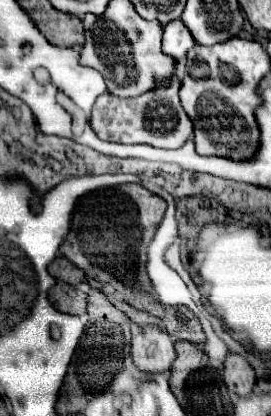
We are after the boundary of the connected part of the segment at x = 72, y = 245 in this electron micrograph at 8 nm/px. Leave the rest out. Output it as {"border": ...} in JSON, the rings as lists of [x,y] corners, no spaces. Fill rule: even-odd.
{"border":[[[122,184],[116,188],[104,188],[96,190],[94,194],[86,194],[76,204],[70,232],[62,242],[60,254],[102,284],[118,280],[124,286],[138,288],[138,292],[142,292],[144,296],[144,310],[152,316],[162,318],[162,304],[158,302],[152,284],[146,278],[144,264],[146,246],[150,244],[156,226],[164,216],[164,210],[166,202],[140,184]]]}

